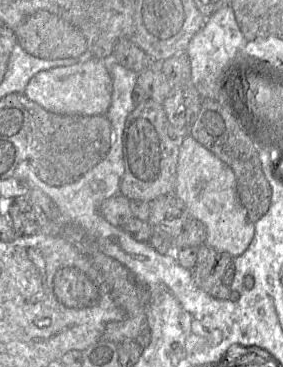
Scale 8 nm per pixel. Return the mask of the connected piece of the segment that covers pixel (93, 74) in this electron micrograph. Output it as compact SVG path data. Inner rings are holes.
M85 57L80 62L40 71L28 82L24 95L45 110L62 115L105 115L113 92L113 81L108 62L94 57Z

